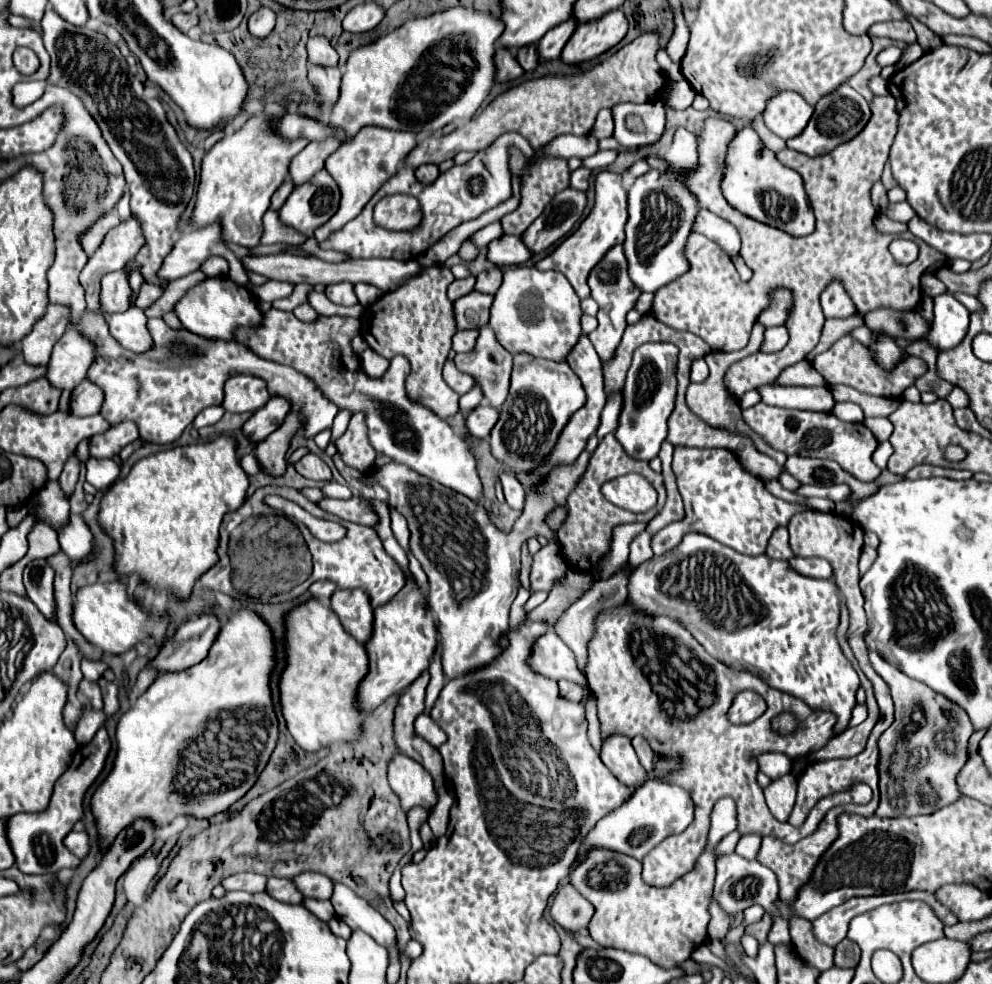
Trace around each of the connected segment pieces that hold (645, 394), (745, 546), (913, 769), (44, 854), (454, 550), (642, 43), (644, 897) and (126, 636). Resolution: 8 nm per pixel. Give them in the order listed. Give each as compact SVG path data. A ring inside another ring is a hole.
M659 342L637 348L633 354L633 364L627 372L627 386L623 388L623 408L615 438L621 442L625 452L637 460L653 460L667 438L667 418L673 410L677 392L677 352L677 346Z
M679 446L673 454L673 472L685 502L685 518L667 524L653 536L651 548L655 556L675 548L687 532L703 532L741 554L759 556L765 552L771 532L777 526L787 526L793 514L805 510L805 506L789 504L771 496L765 484L745 472L729 450L697 450Z
M869 652L869 658L873 670L887 682L895 702L895 722L881 734L877 742L881 800L875 814L881 818L933 814L961 796L955 776L963 766L963 760L967 760L967 740L973 734L969 716L963 712L963 708L933 692L923 682L905 676L879 654ZM891 786L897 788L897 794L891 792ZM899 788L903 788L903 796L899 794Z
M99 728L95 738L81 746L75 756L71 766L61 774L61 778L55 782L49 806L43 812L35 814L15 814L7 820L7 840L13 850L17 868L25 874L49 874L57 872L61 868L75 868L79 864L79 858L73 856L65 846L63 846L63 836L73 828L73 824L81 818L83 806L81 798L85 790L95 782L99 772L105 766L105 758L111 750L111 740L105 728Z
M583 452L573 466L553 468L543 486L533 494L529 514L525 512L513 532L503 532L491 524L491 518L479 502L453 492L451 488L437 484L435 480L421 476L405 464L389 462L381 468L371 468L363 476L363 484L379 484L387 490L387 504L405 516L411 530L411 552L421 562L421 568L429 576L431 592L429 606L441 622L443 640L443 670L451 680L483 664L489 664L501 654L497 646L499 636L509 626L509 610L519 588L519 552L521 544L533 536L551 538L551 530L545 526L545 514L565 502L565 496L575 488L577 480L585 472L589 452ZM461 584L473 588L471 596L459 598Z
M641 34L631 44L609 56L605 62L583 74L545 76L509 88L451 134L429 136L417 142L417 146L405 156L405 164L417 168L429 162L439 164L443 160L451 160L461 150L477 152L481 148L487 148L505 132L519 132L523 138L529 140L533 148L541 148L543 144L561 134L585 136L591 132L595 116L601 108L613 108L623 102L649 102L657 96L657 92L665 86L665 74L655 60L657 50L657 34Z
M723 798L711 812L709 846L699 856L695 868L677 878L671 886L655 888L643 882L641 862L631 856L619 856L619 852L591 852L575 872L571 872L571 884L591 900L595 914L589 922L589 936L601 946L623 948L647 956L661 968L677 968L689 960L691 952L707 940L709 924L709 898L713 892L715 858L711 848L737 826L735 804L731 798Z
M119 582L109 584L91 584L83 586L77 592L77 606L73 602L73 624L83 634L83 638L91 644L97 644L103 652L111 654L123 654L131 648L135 648L137 642L141 642L147 634L163 640L167 620L151 620L149 614L135 602L129 602L129 596L125 592L125 586Z

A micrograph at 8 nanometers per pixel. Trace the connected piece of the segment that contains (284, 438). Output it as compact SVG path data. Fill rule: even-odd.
M289 412L281 428L275 430L271 436L267 436L267 440L257 444L255 458L265 474L273 478L283 476L283 472L287 470L285 452L289 448L289 440L299 432L299 428L301 428L301 416L297 412Z

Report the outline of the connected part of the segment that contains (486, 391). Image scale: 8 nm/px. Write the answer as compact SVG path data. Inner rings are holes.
M489 326L479 328L477 344L469 354L457 354L453 358L457 370L477 380L485 402L493 408L501 408L509 394L511 360L511 354L497 342Z

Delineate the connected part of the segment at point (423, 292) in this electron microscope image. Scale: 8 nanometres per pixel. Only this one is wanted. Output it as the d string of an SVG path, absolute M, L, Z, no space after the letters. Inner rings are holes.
M431 266L431 268L427 268L427 272L421 272L419 276L411 278L401 288L383 294L375 304L365 308L363 316L361 316L361 320L365 322L365 330L373 336L373 338L365 338L365 340L377 354L381 354L387 360L391 360L395 354L403 354L403 356L409 358L411 374L407 376L407 394L413 400L419 400L421 404L431 408L435 414L439 414L439 418L449 418L449 416L459 412L459 404L457 404L459 394L453 392L441 376L443 364L445 364L445 360L449 356L449 350L451 350L451 338L455 334L455 320L453 320L453 312L451 312L451 300L447 298L447 286L451 282L453 282L453 274L451 274L449 268Z

